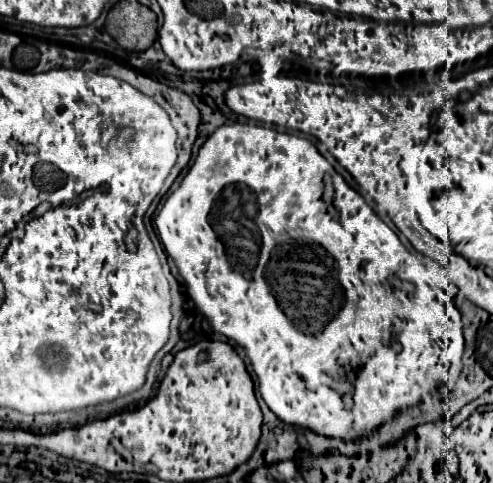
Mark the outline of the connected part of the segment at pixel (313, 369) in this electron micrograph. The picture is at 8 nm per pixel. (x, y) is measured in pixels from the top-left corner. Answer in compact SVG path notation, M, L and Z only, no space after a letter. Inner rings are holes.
M229 123L218 127L206 139L206 143L200 147L194 165L190 167L186 177L180 181L178 189L166 199L160 215L156 217L156 227L158 227L158 233L160 233L162 245L166 247L168 255L174 259L174 263L176 263L176 267L178 267L178 271L180 271L186 287L188 287L188 295L192 297L192 301L196 303L200 313L210 321L214 331L224 333L226 337L234 339L238 345L244 347L244 351L250 357L250 363L254 367L254 373L258 377L260 395L276 417L286 421L286 423L300 425L300 427L306 427L310 431L316 431L320 435L342 437L342 439L358 439L373 433L380 423L384 423L392 415L396 415L398 409L408 407L408 405L416 405L416 403L422 401L422 397L434 395L436 389L438 389L438 379L448 379L456 361L460 361L460 371L462 371L464 337L462 337L462 323L460 323L460 311L458 311L458 303L462 303L461 292L449 280L448 266L441 266L438 262L432 260L434 257L430 257L430 255L423 256L419 253L410 252L416 251L412 247L412 243L396 229L396 225L390 221L390 217L384 213L384 209L380 209L374 201L370 201L368 197L364 197L364 193L360 193L356 179L346 171L346 173L339 173L345 179L344 181L332 169L332 165L340 165L340 163L334 159L334 155L328 151L328 147L324 143L320 143L314 135L303 134L317 149L304 137L278 133L275 129L264 125ZM324 173L332 175L336 215L328 213L324 201L320 199L322 187L324 187L322 185ZM390 277L398 277L402 281L412 283L414 295L412 297L400 295L400 291L398 291L398 295L388 295L386 293L386 281ZM392 331L398 331L398 343L390 343Z

